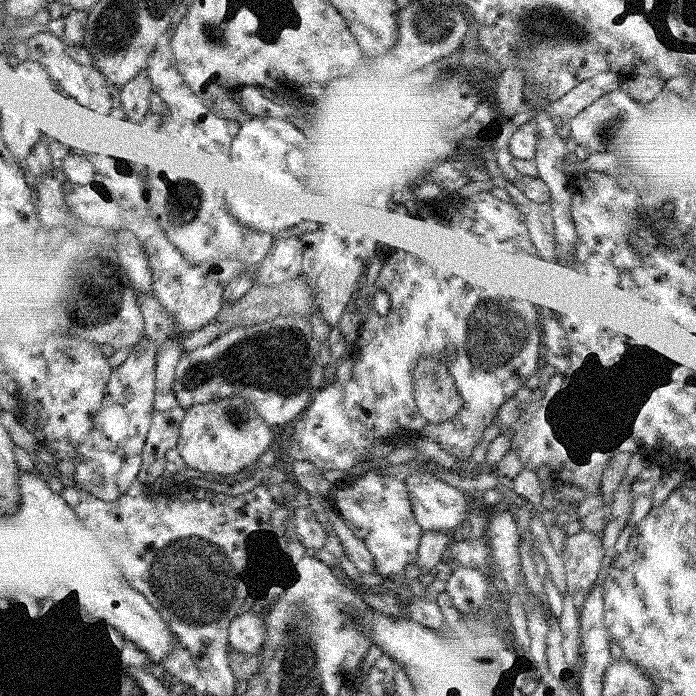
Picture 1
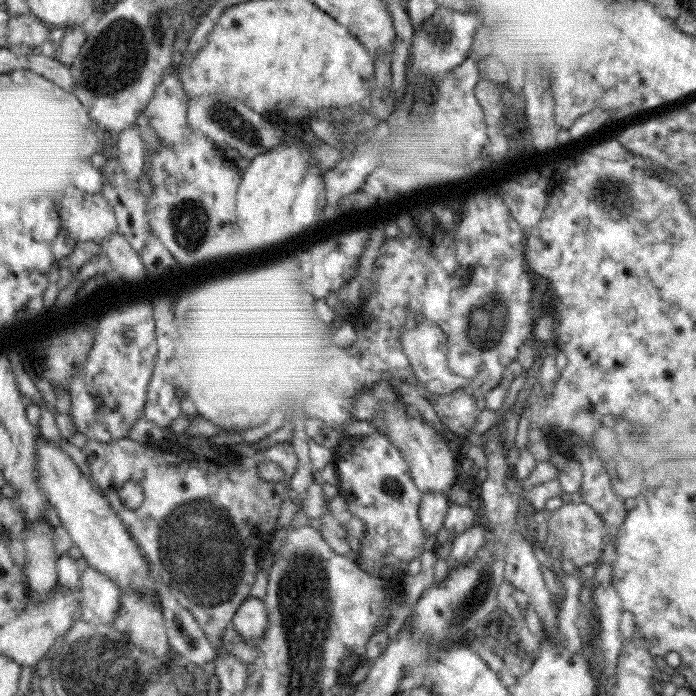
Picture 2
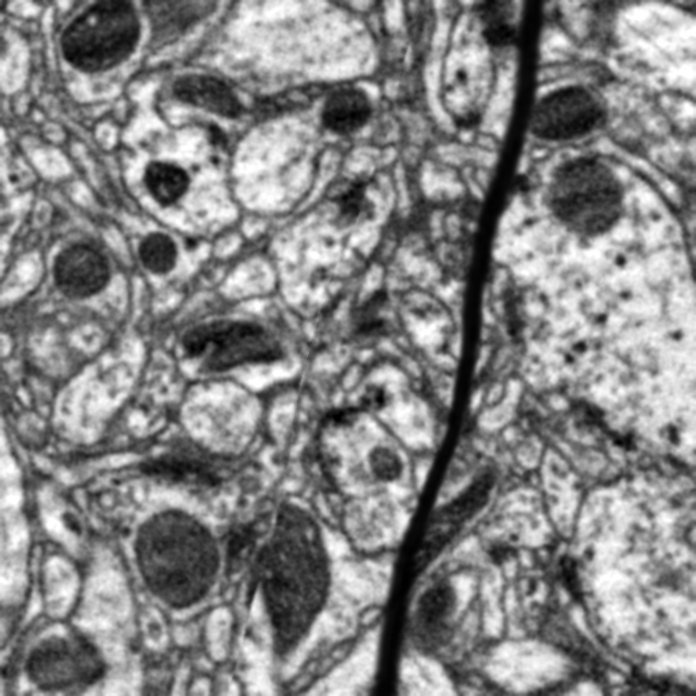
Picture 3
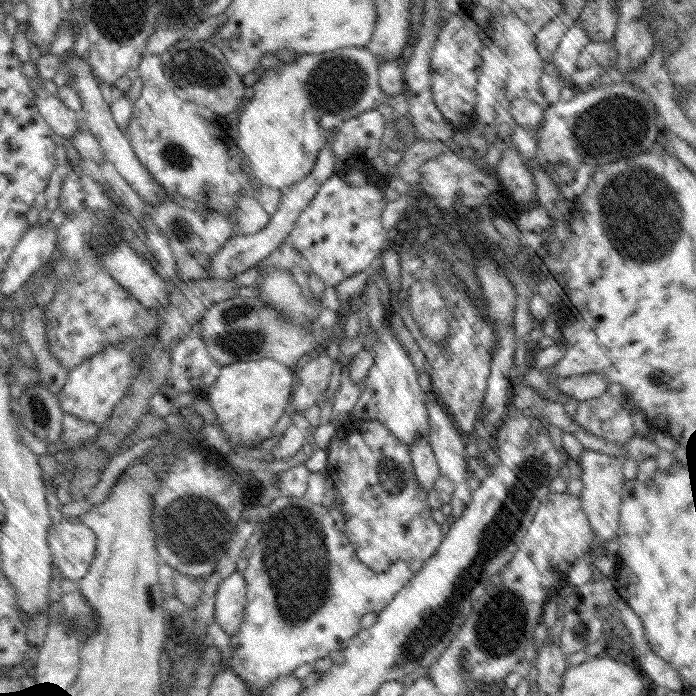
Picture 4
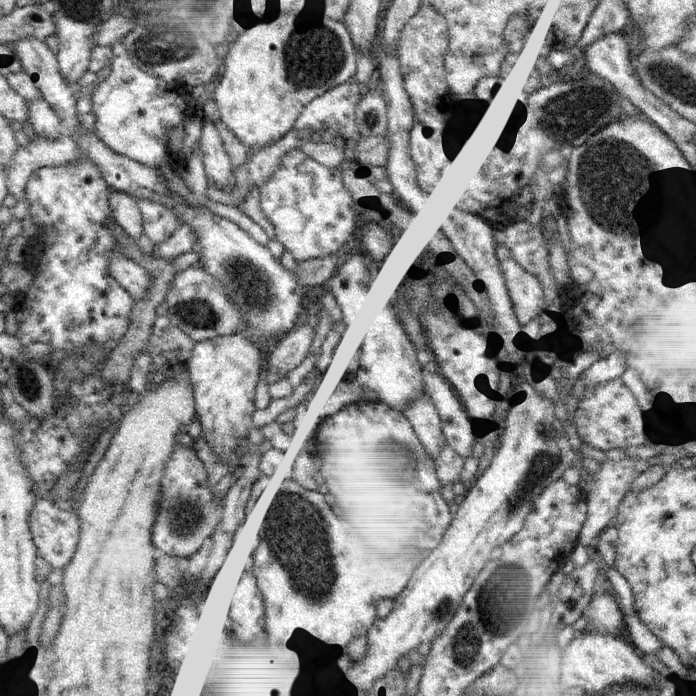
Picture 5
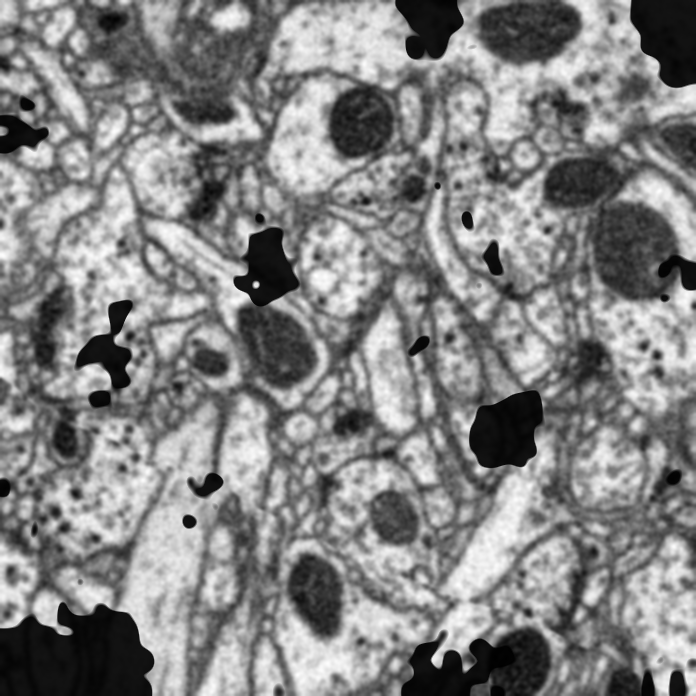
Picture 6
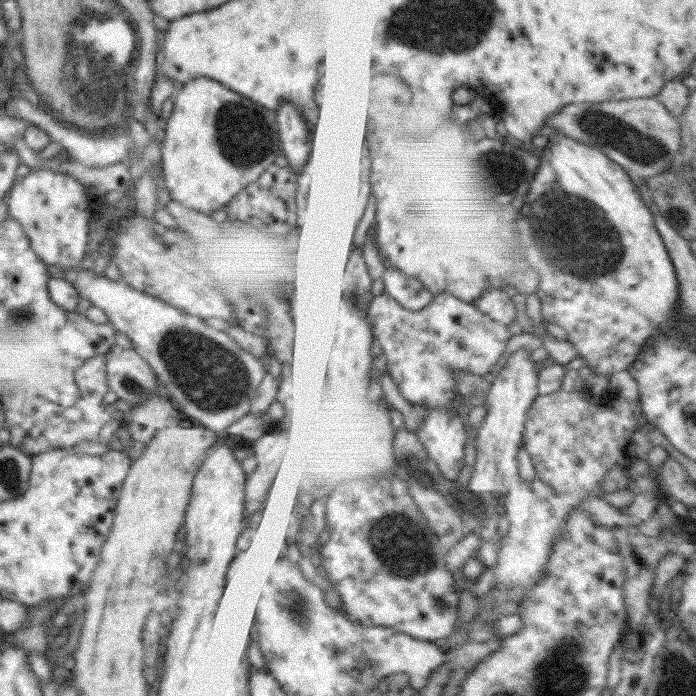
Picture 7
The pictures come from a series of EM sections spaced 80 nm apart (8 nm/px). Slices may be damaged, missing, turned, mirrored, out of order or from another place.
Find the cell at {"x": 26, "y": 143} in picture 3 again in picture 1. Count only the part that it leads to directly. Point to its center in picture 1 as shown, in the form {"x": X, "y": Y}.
{"x": 91, "y": 203}

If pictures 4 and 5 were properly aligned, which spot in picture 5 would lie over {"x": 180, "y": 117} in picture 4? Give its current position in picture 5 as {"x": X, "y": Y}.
{"x": 151, "y": 94}

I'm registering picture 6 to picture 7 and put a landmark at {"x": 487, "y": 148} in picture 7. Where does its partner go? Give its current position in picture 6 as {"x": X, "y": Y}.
{"x": 564, "y": 161}

